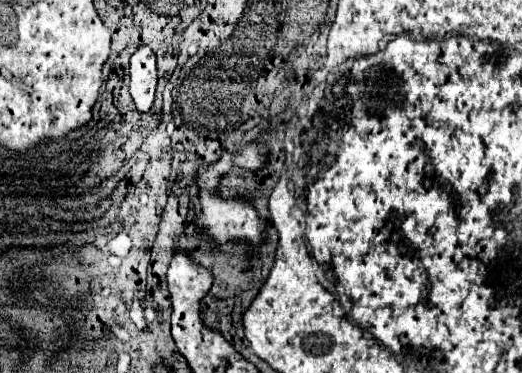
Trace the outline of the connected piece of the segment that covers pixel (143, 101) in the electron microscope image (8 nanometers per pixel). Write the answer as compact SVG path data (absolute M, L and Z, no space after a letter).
M144 45L130 57L130 95L136 103L138 111L150 111L154 103L154 91L158 83L158 69L156 69L156 55L154 51Z

